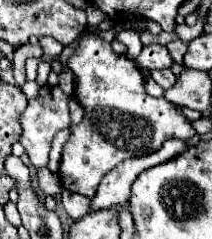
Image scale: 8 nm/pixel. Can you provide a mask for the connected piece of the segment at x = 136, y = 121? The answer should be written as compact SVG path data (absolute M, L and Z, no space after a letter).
M86 34L76 54L70 58L70 70L76 76L76 100L84 108L84 120L72 126L72 136L64 146L60 178L68 192L92 198L104 174L126 158L156 152L170 138L188 140L196 132L188 118L182 116L166 98L152 98L144 88L144 76L134 60L116 54L112 46L96 36Z

